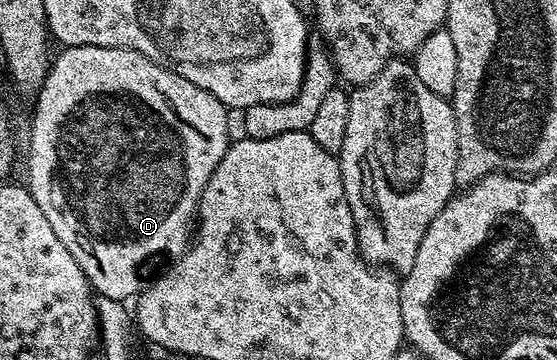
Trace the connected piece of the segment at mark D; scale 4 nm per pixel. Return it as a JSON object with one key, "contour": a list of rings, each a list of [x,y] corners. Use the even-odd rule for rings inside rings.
{"contour":[[[76,46],[76,47],[75,47],[75,48],[67,48],[67,47],[63,47],[63,48],[62,48],[62,49],[61,49],[61,51],[62,51],[62,53],[60,53],[60,54],[59,54],[59,56],[58,56],[58,53],[57,53],[57,55],[55,55],[55,56],[54,56],[54,57],[53,57],[53,60],[52,60],[52,63],[51,63],[51,65],[50,65],[50,68],[49,68],[49,69],[48,69],[48,70],[47,70],[47,71],[46,71],[46,77],[45,77],[45,78],[44,78],[44,82],[43,82],[43,83],[42,83],[42,88],[41,88],[41,89],[40,89],[40,91],[39,91],[39,92],[38,92],[38,93],[37,93],[37,94],[36,94],[36,99],[35,99],[35,100],[38,100],[38,101],[36,101],[36,102],[35,102],[35,104],[34,104],[34,121],[32,121],[32,122],[31,122],[31,124],[30,124],[30,157],[28,157],[28,158],[27,158],[27,160],[26,160],[26,164],[27,164],[27,166],[28,166],[28,167],[30,167],[30,181],[28,181],[28,187],[29,187],[29,190],[30,190],[30,193],[31,193],[31,194],[32,194],[32,198],[36,198],[36,206],[40,206],[40,210],[44,210],[44,218],[48,218],[48,223],[49,223],[49,224],[50,224],[50,225],[52,225],[52,230],[56,230],[56,238],[60,238],[60,242],[64,242],[64,246],[68,246],[68,251],[69,251],[69,252],[71,252],[71,254],[72,254],[72,258],[76,258],[76,262],[77,262],[77,263],[78,263],[78,265],[79,265],[79,266],[80,266],[80,270],[84,270],[84,274],[85,274],[85,275],[86,275],[86,277],[87,277],[87,278],[88,278],[88,282],[89,282],[89,283],[90,283],[90,286],[91,286],[91,288],[93,288],[93,289],[94,289],[94,291],[95,291],[95,293],[97,293],[97,295],[98,295],[98,296],[99,296],[99,297],[102,297],[102,296],[107,296],[107,298],[108,298],[108,299],[110,299],[110,300],[107,300],[107,301],[110,301],[110,302],[126,302],[126,301],[124,301],[124,300],[126,300],[126,299],[128,299],[128,298],[129,298],[129,296],[131,296],[131,298],[134,298],[134,297],[137,297],[137,296],[138,296],[138,295],[139,295],[139,293],[141,293],[141,291],[142,291],[142,289],[143,289],[143,287],[144,287],[144,279],[143,279],[143,280],[142,280],[142,275],[144,275],[144,274],[145,274],[145,272],[146,272],[146,271],[148,271],[148,270],[149,270],[149,268],[154,268],[154,267],[156,267],[156,266],[157,266],[157,264],[158,264],[158,263],[160,263],[160,262],[161,262],[161,260],[162,260],[162,256],[170,256],[170,257],[169,257],[169,258],[177,258],[177,257],[180,257],[180,256],[182,256],[182,255],[184,255],[184,254],[185,254],[185,253],[186,253],[186,249],[187,249],[187,247],[188,247],[188,243],[189,243],[189,242],[190,242],[190,241],[191,241],[191,238],[192,238],[192,221],[193,221],[193,220],[194,220],[194,219],[195,219],[195,216],[196,216],[196,213],[197,213],[197,211],[198,211],[198,200],[199,200],[199,199],[200,199],[200,197],[202,197],[202,191],[203,191],[203,190],[204,190],[204,186],[208,186],[208,178],[212,178],[212,174],[213,174],[213,173],[214,173],[214,171],[215,171],[215,170],[216,170],[216,166],[220,166],[220,158],[224,158],[224,154],[225,154],[225,153],[226,153],[226,150],[227,150],[227,148],[229,148],[229,147],[230,147],[230,145],[231,145],[231,143],[232,143],[232,135],[231,135],[231,136],[230,136],[230,124],[229,124],[229,122],[228,122],[228,121],[226,121],[226,115],[228,115],[228,109],[227,109],[227,107],[226,107],[226,105],[224,105],[224,104],[221,104],[221,102],[219,102],[219,101],[218,101],[218,100],[217,100],[217,98],[215,98],[215,96],[213,96],[213,95],[212,95],[212,94],[208,94],[208,90],[200,90],[200,86],[196,86],[196,82],[188,82],[188,78],[184,78],[184,77],[183,77],[183,76],[181,76],[181,75],[180,75],[180,74],[176,74],[176,73],[175,73],[175,72],[173,72],[173,71],[172,71],[172,70],[168,70],[168,69],[167,69],[167,68],[165,68],[165,67],[164,67],[164,66],[160,66],[160,65],[159,65],[159,64],[157,64],[157,63],[156,63],[156,62],[152,62],[152,61],[151,61],[151,60],[149,60],[149,59],[148,59],[148,58],[144,58],[144,54],[140,54],[140,53],[139,53],[139,52],[137,52],[137,51],[136,51],[136,50],[128,50],[128,49],[127,49],[127,48],[101,48],[101,47],[100,47],[100,46]]]}

